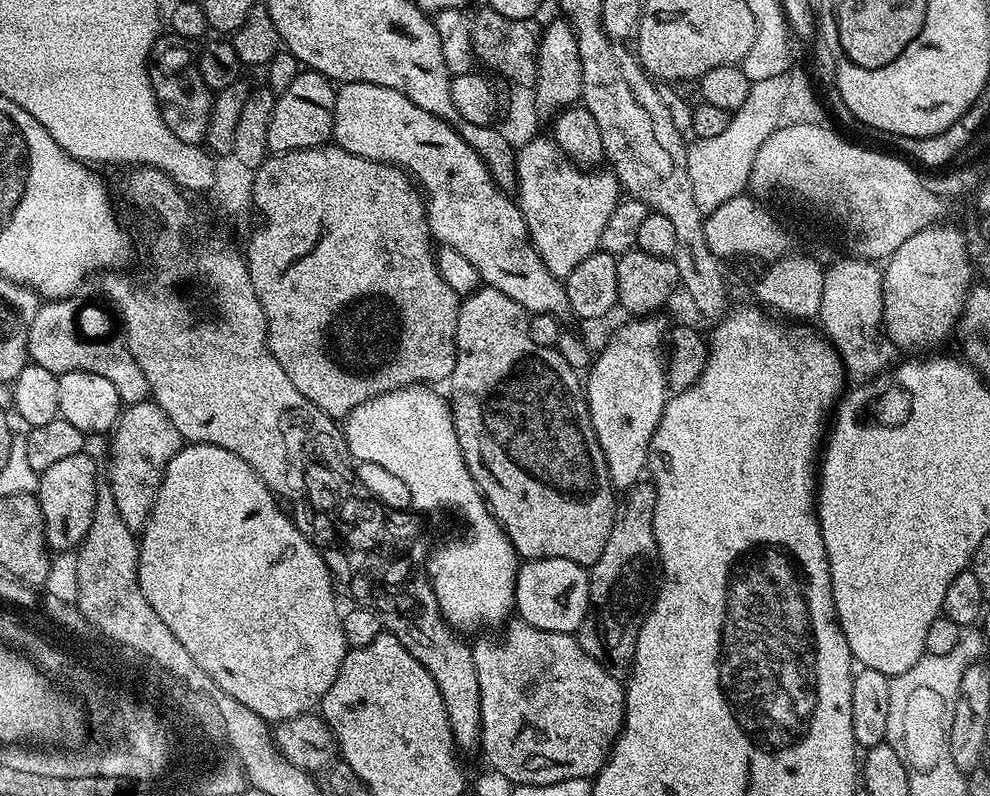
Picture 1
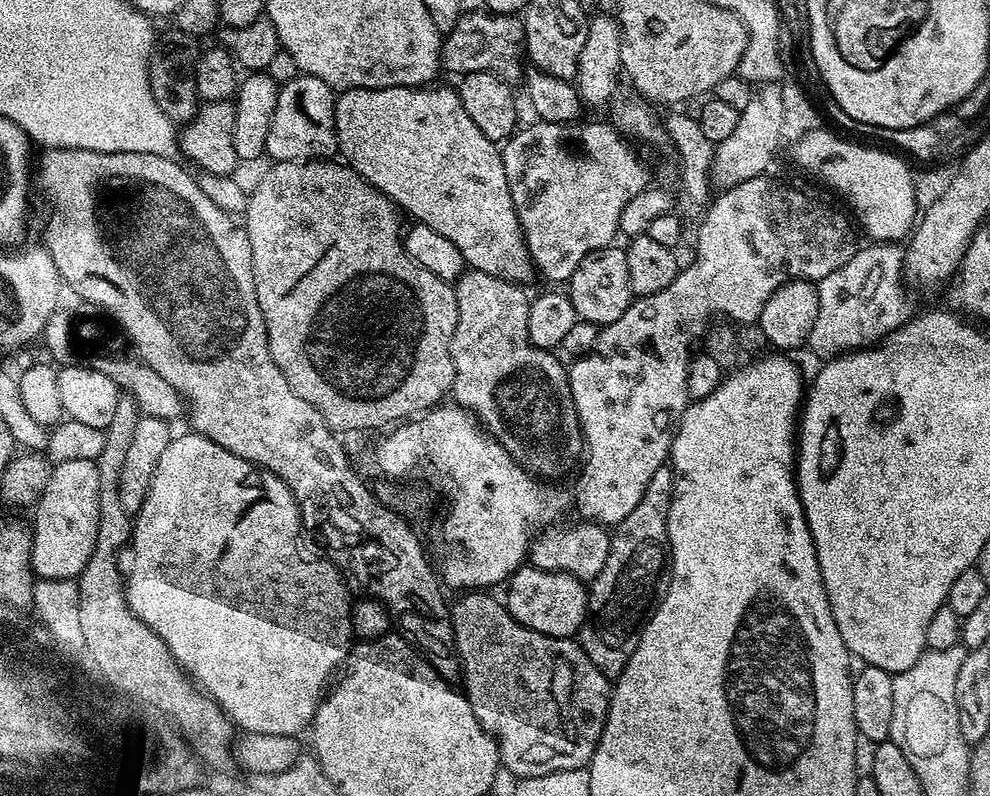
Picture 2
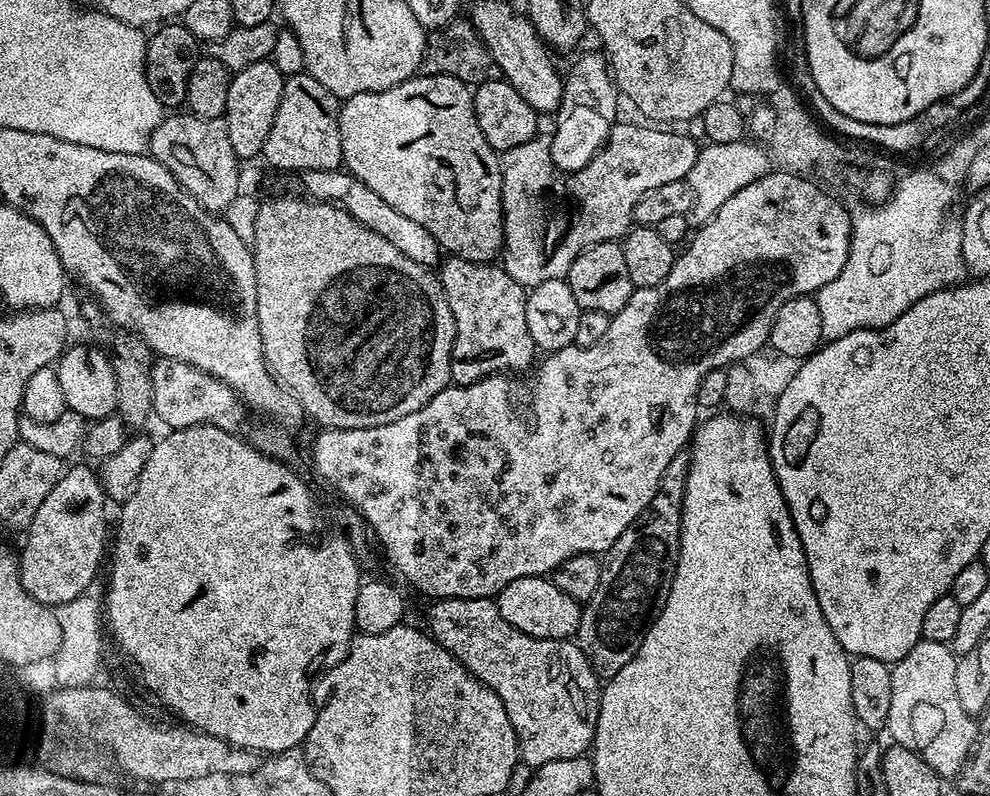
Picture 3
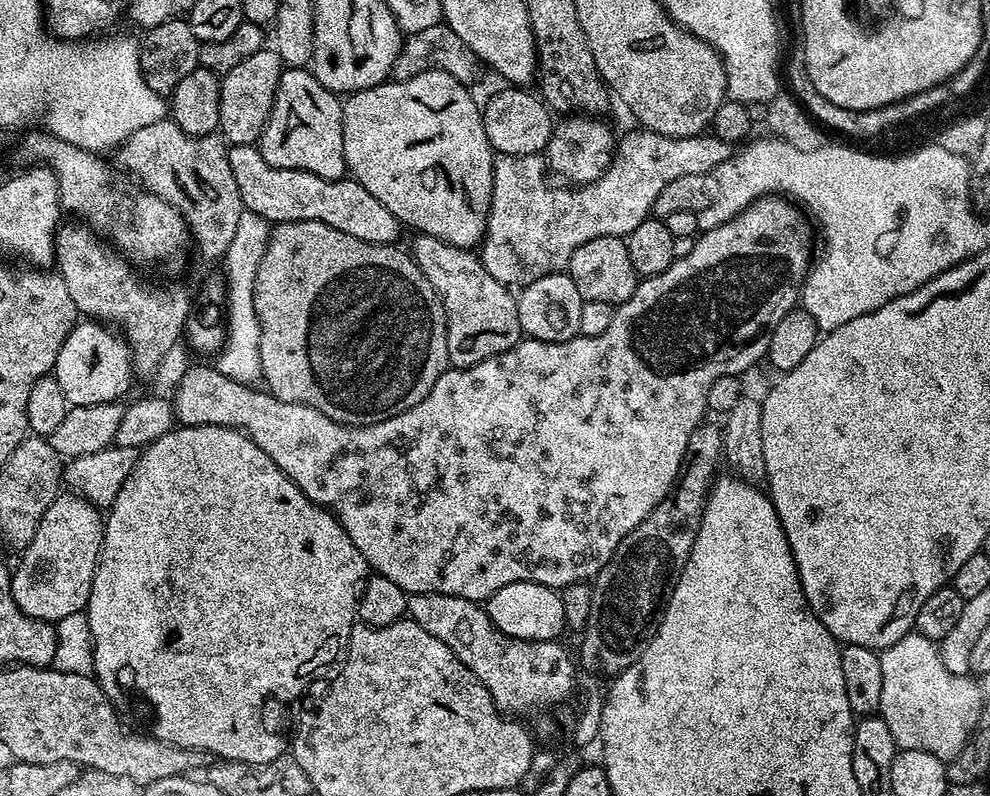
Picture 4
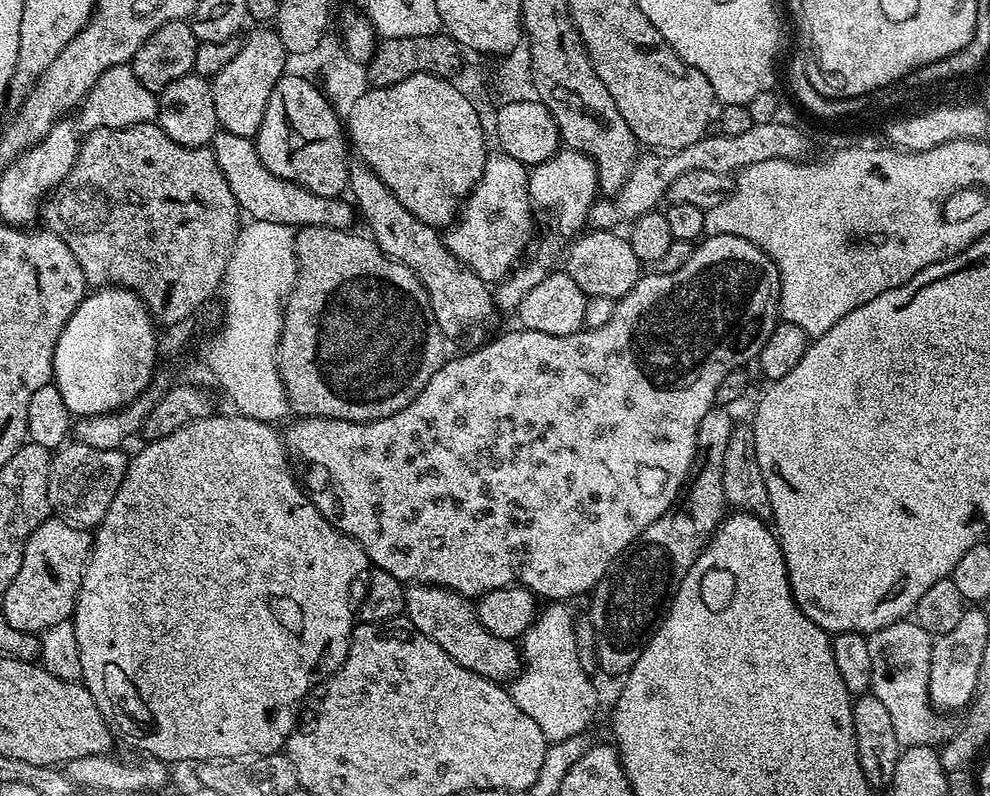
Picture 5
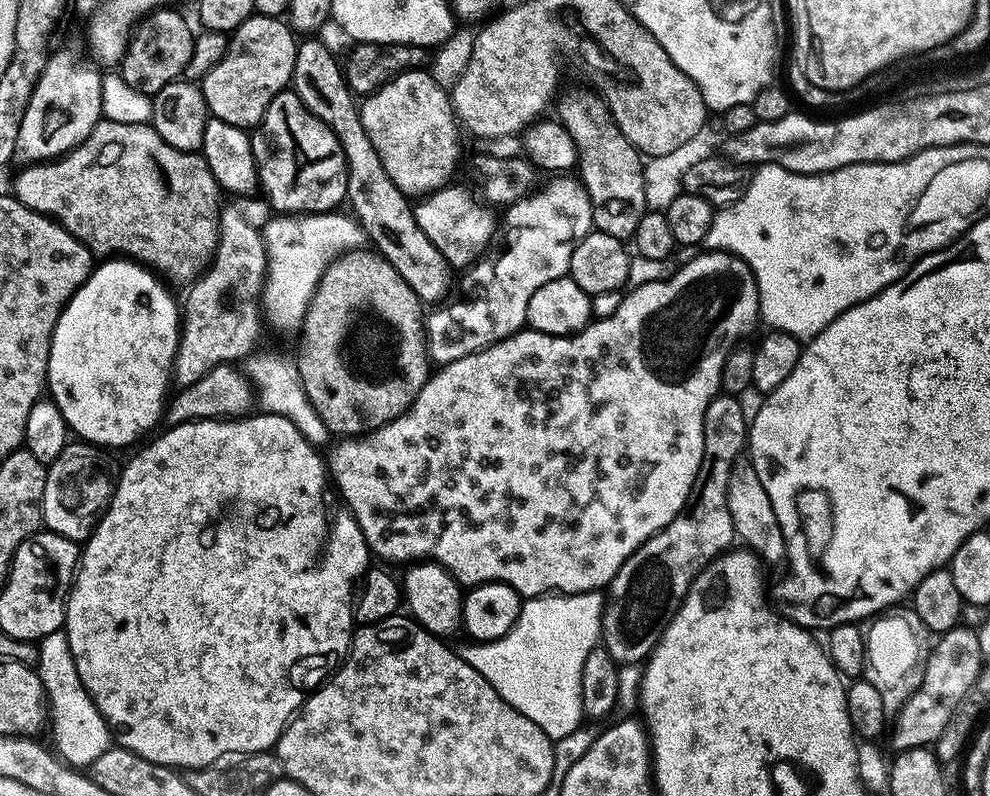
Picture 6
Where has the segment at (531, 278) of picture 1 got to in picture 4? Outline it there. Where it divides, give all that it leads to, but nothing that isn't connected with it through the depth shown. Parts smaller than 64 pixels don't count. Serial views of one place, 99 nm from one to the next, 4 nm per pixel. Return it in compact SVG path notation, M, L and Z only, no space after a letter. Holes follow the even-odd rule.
M423 72L409 80L393 79L391 82L385 82L373 88L351 93L343 101L342 150L344 151L344 166L350 173L351 179L366 186L366 190L370 190L370 194L374 194L374 198L378 198L378 202L382 202L382 206L386 206L386 210L390 210L390 214L394 214L394 218L398 218L405 229L413 228L413 233L421 236L433 236L455 248L472 250L483 240L490 214L492 187L494 186L494 166L492 165L494 153L486 138L481 105L478 100L476 104L475 98L468 92L471 91L454 78L450 78L450 74Z

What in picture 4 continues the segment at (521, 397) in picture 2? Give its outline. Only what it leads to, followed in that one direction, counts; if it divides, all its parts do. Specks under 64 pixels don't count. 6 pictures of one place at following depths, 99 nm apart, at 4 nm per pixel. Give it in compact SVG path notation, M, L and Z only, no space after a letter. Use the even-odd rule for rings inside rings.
M417 235L415 239L410 255L440 295L448 315L448 363L451 367L469 368L520 343L522 333L513 289L492 277L475 251L455 248L433 236Z

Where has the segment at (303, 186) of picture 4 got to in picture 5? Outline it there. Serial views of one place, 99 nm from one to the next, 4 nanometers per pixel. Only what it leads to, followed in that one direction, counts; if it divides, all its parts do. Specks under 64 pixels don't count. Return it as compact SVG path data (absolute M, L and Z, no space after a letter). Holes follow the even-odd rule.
M220 130L217 131L210 147L218 162L218 170L222 170L222 178L226 178L226 186L230 186L230 191L234 193L234 198L245 217L262 222L288 224L294 230L302 228L348 230L353 227L351 224L354 208L347 199L344 201L340 196L314 194L294 182L278 178L278 174L266 170L266 166L258 158L253 137Z

